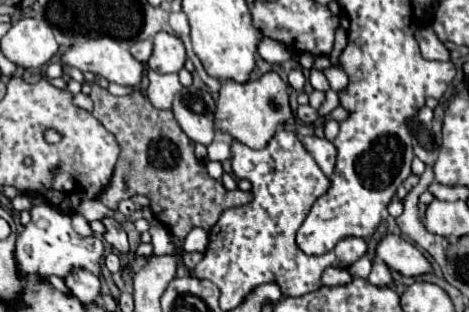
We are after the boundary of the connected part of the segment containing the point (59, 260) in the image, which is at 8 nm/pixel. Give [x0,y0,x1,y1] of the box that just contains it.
[17,204,103,278]

